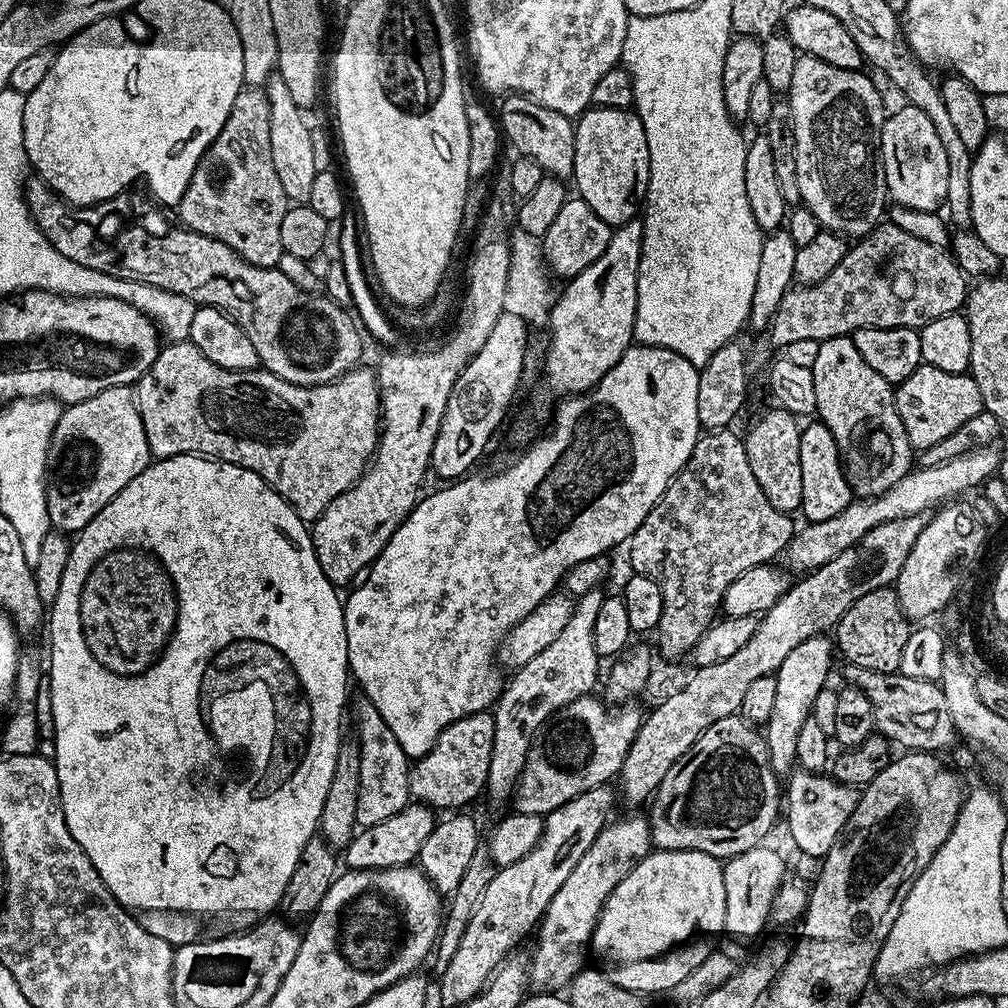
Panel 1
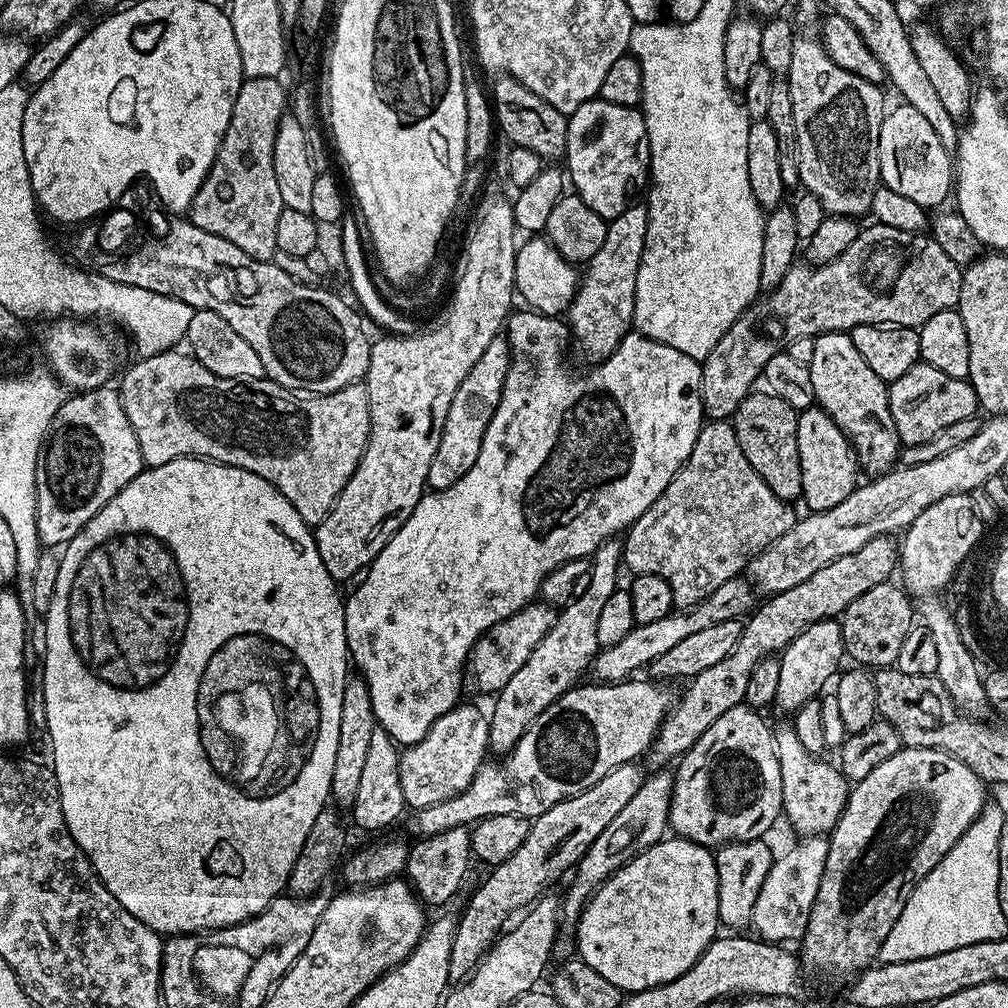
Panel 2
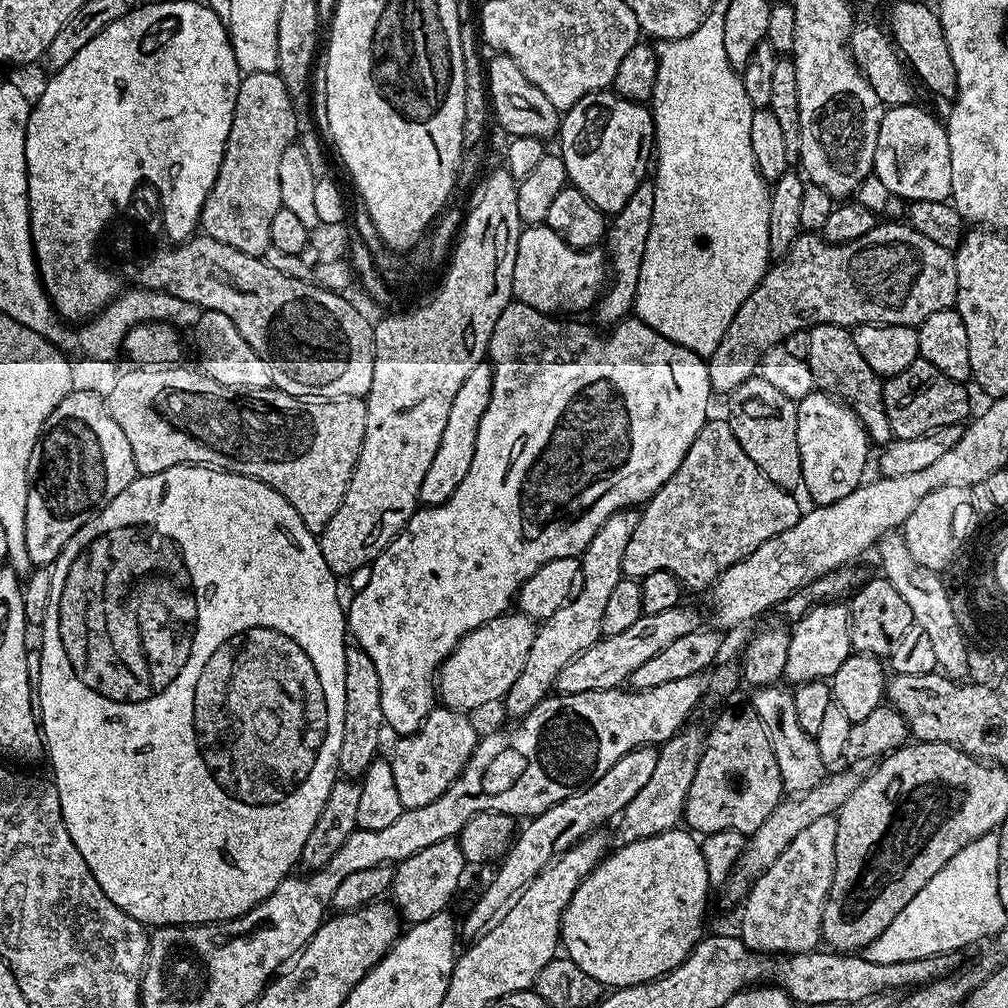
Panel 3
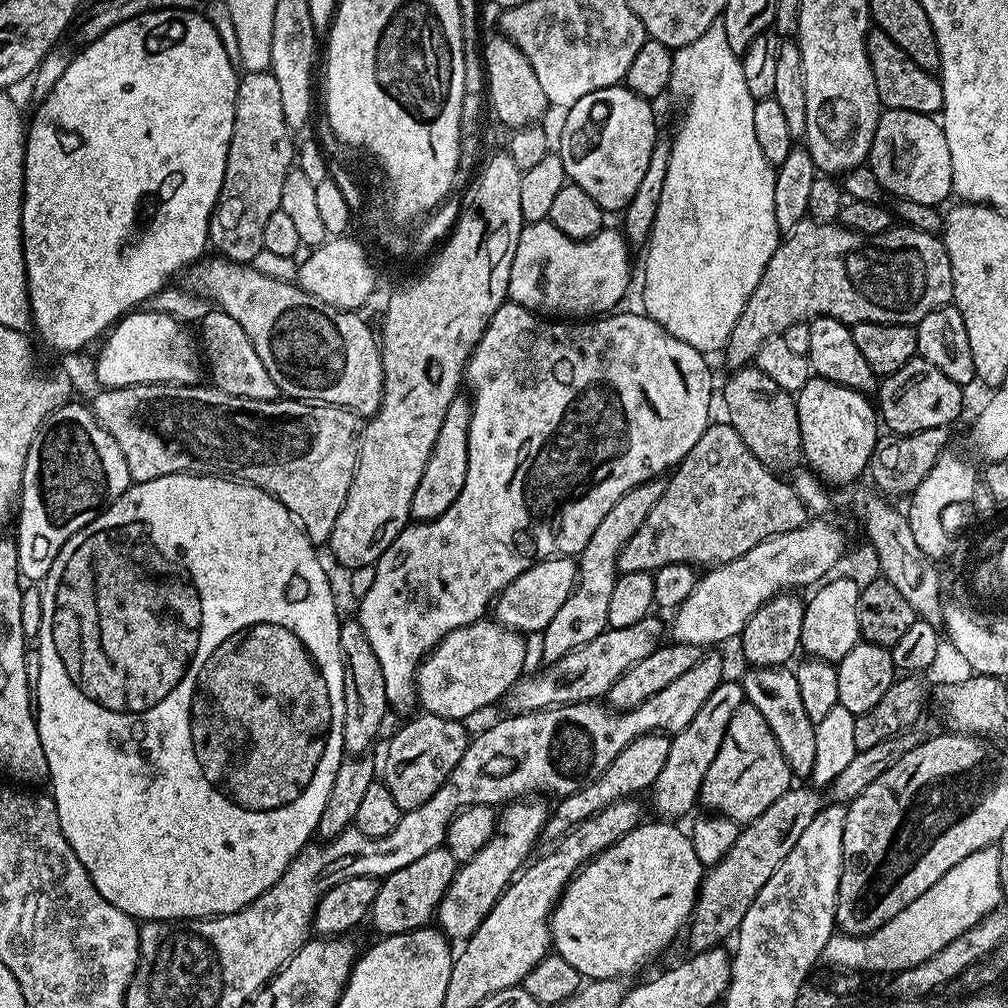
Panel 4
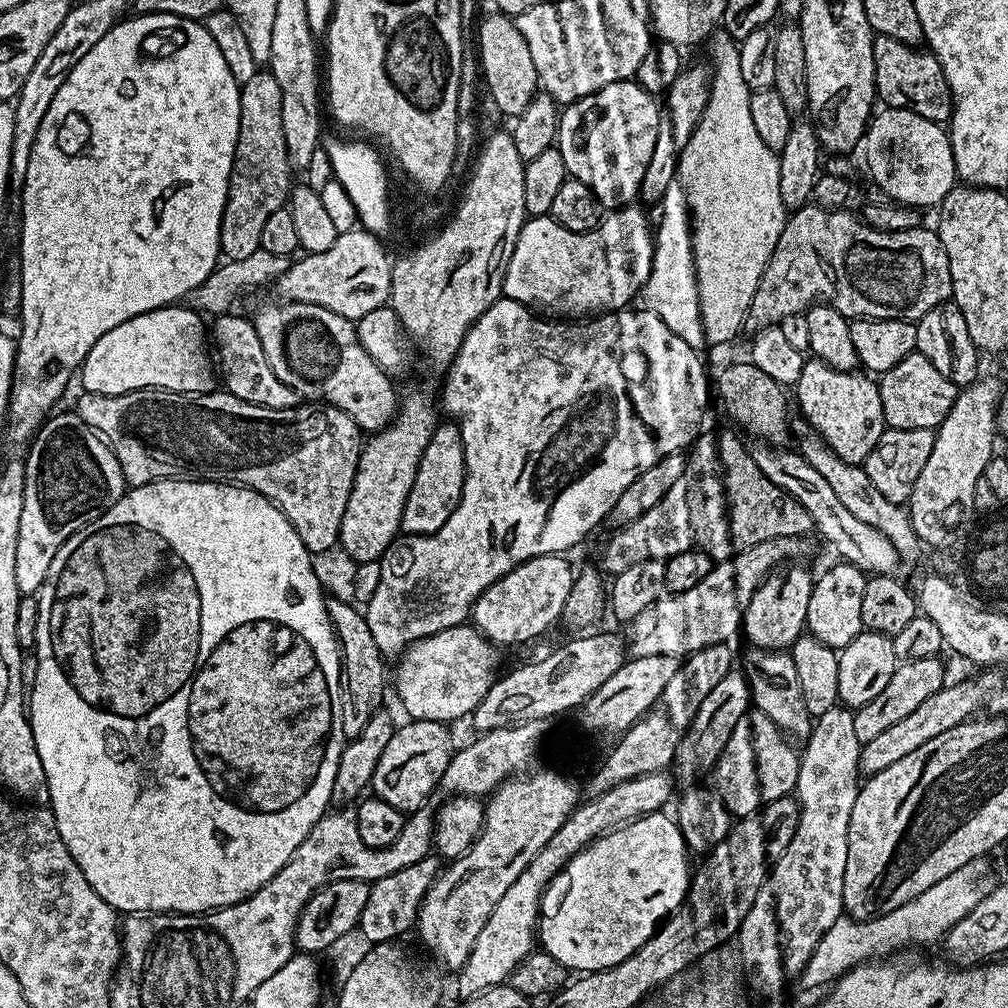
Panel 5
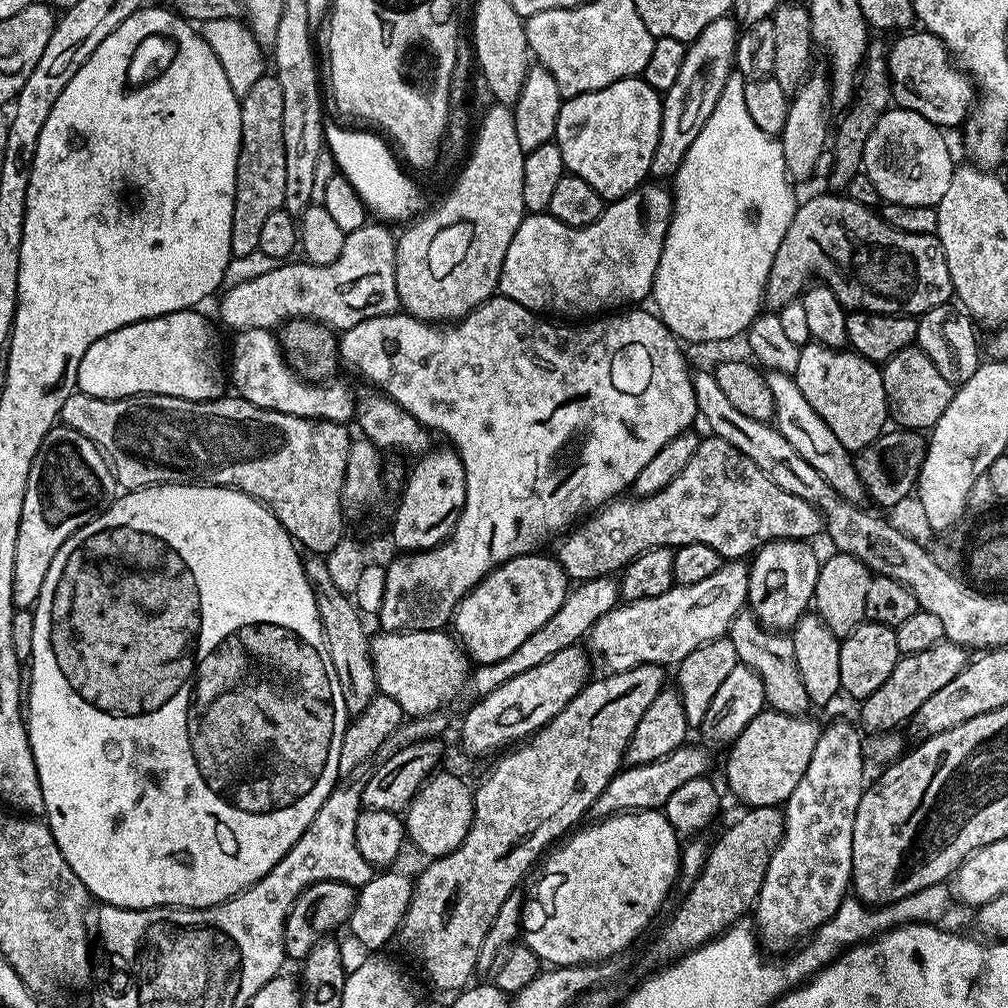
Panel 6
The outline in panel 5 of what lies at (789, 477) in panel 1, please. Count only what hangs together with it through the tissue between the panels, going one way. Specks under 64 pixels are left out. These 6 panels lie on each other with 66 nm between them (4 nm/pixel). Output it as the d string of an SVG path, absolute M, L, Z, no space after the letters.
M750 362L744 364L728 364L720 372L720 381L715 381L714 388L720 391L720 400L724 403L724 408L728 411L728 416L737 424L735 427L741 433L749 432L752 436L757 436L757 441L763 442L768 446L784 446L790 440L790 415L788 416L788 400L790 404L790 396L785 389L778 383L774 382L774 378L770 378L764 371L758 370L758 366L754 366Z

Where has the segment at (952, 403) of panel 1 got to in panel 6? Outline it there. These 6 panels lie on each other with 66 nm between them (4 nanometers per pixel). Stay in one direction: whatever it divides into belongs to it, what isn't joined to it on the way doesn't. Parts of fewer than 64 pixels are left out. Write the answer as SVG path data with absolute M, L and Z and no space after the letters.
M919 346L898 350L898 354L886 361L882 371L891 419L897 420L904 430L931 430L938 418L942 418L946 406L950 406L954 385L938 374L938 366L926 358Z

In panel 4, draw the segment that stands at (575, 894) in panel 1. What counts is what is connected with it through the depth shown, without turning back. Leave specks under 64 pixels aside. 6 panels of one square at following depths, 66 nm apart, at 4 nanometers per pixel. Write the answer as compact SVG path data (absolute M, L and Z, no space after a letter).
M731 678L725 679L702 702L702 710L694 714L694 719L687 724L686 730L675 733L670 739L670 754L662 766L662 774L653 782L650 789L652 808L661 812L661 817L676 818L684 816L692 807L697 807L700 798L700 787L706 778L706 770L710 770L710 762L714 762L714 754L718 754L718 746L722 746L722 738L726 738L726 726L730 726L730 718L740 704L745 703L744 685Z

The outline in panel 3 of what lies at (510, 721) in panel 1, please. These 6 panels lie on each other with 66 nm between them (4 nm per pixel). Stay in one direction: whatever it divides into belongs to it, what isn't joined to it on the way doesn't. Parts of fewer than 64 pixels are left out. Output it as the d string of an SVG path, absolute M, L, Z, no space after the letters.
M635 507L623 508L606 518L606 522L602 522L602 530L598 530L598 534L590 538L590 546L586 546L586 550L579 557L582 578L576 595L566 602L566 606L562 606L562 610L550 614L550 618L537 627L526 664L518 675L518 680L502 699L502 707L510 715L516 716L512 718L523 718L530 710L534 710L534 706L538 706L538 702L542 702L555 689L558 674L562 674L564 667L574 658L578 658L580 652L590 650L590 646L600 641L602 614L614 586L618 586L624 576L622 554L626 554L630 534L634 534L639 521L640 512Z

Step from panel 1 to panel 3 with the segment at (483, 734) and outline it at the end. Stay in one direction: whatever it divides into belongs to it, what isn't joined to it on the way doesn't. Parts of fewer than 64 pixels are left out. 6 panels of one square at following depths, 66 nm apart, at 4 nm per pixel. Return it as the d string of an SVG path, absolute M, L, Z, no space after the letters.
M437 706L424 719L418 731L397 739L390 763L394 786L398 789L398 798L402 798L404 809L430 806L430 802L442 798L442 794L446 794L449 786L462 774L478 743L478 731L471 718L463 711Z

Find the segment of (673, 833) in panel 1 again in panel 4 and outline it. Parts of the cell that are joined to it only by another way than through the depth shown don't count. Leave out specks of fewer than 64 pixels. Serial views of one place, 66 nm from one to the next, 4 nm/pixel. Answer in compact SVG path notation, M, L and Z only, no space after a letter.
M740 704L730 718L730 726L726 726L726 738L722 738L722 746L718 746L710 770L706 770L699 803L705 804L709 813L725 816L743 826L758 818L766 806L778 802L793 784L790 766L786 758L782 758L782 750L778 750L778 742L774 742L766 718L762 718L762 713L753 704Z

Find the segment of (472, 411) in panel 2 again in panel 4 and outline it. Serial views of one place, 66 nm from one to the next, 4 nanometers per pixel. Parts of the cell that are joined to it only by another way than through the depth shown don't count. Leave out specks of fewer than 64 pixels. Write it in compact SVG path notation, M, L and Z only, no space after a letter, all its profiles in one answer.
M457 394L454 402L450 402L450 410L446 410L446 418L442 418L442 430L438 430L438 438L434 442L430 462L426 462L426 470L422 470L422 482L418 482L418 490L414 490L414 502L410 502L413 521L433 520L446 514L446 510L454 506L458 494L462 494L468 469L471 417L471 399L467 395Z

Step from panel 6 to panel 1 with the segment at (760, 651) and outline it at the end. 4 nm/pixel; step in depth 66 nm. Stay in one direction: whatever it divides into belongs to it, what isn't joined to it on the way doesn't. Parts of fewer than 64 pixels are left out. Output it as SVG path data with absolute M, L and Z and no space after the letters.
M793 771L786 780L786 816L788 812L788 832L797 850L808 856L824 857L847 829L848 820L860 801L860 794L860 788L840 784L831 775Z

